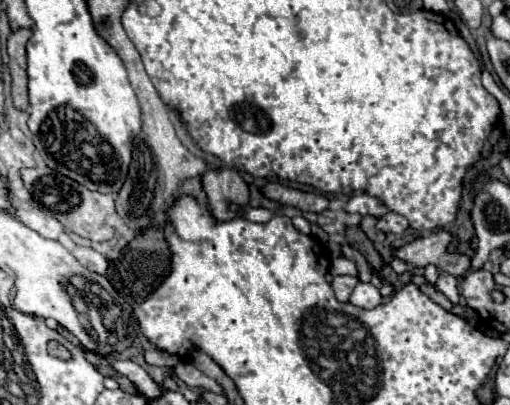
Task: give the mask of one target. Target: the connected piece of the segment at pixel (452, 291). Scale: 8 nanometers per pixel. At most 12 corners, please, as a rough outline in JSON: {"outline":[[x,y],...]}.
{"outline":[[440,273],[438,289],[446,291],[452,305],[458,305],[458,283],[454,277]]}

